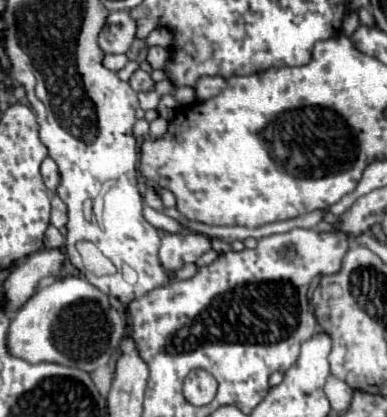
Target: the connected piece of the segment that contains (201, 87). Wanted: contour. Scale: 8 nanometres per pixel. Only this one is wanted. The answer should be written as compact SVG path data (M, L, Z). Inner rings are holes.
M201 77L195 85L195 101L207 101L209 97L215 97L217 93L221 93L221 89L225 89L225 79L223 77Z

